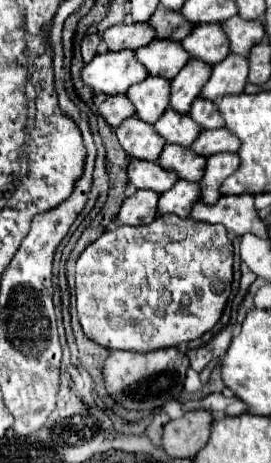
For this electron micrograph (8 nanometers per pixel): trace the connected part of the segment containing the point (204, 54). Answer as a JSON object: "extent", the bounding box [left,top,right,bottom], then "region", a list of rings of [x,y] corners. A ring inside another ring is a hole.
{"extent":[181,23,229,65],"region":[[[221,23],[197,25],[181,41],[181,45],[193,59],[201,59],[207,65],[215,65],[217,61],[223,61],[229,55],[225,33],[221,33]]]}

